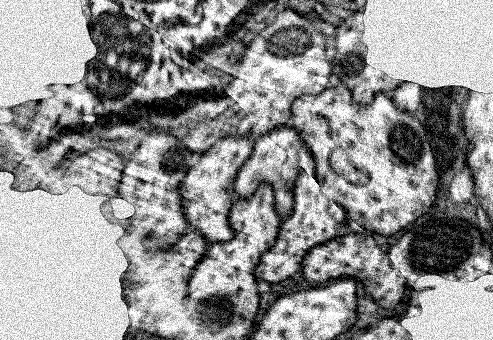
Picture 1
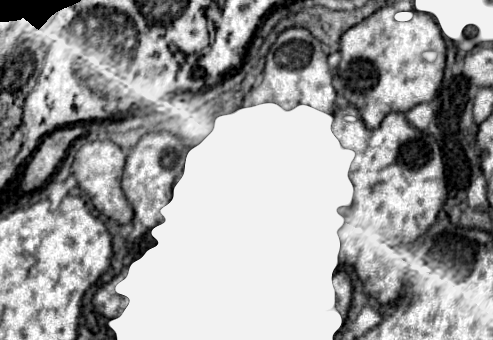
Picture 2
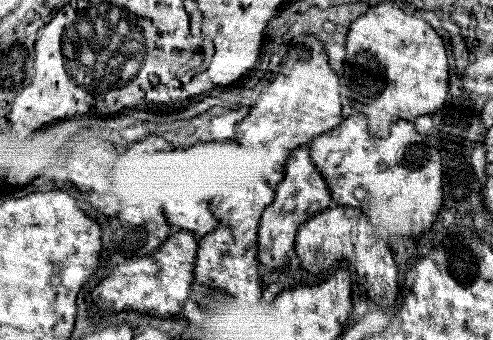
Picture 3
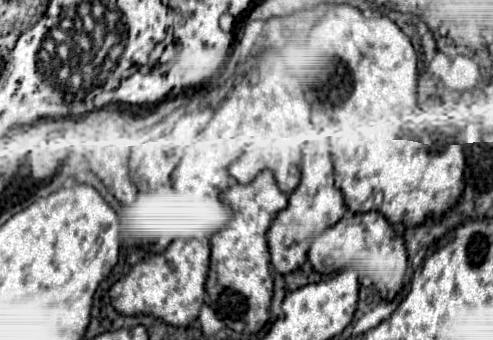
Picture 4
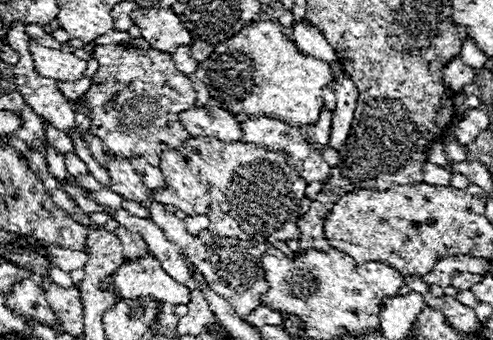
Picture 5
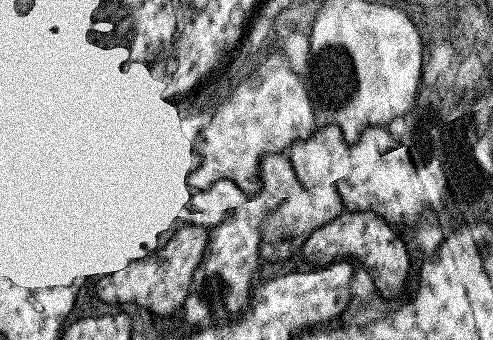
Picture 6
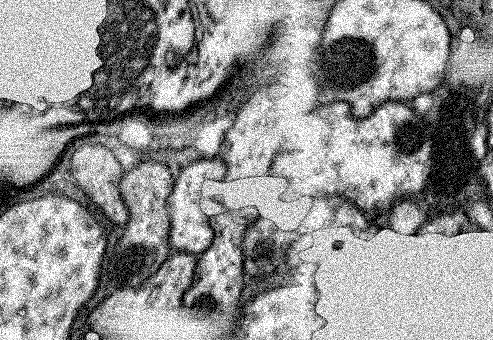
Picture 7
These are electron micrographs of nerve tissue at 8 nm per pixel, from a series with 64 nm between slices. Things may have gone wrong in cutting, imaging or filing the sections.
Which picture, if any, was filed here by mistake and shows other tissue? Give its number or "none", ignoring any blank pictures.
5

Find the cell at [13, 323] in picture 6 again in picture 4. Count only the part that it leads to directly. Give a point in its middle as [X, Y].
[32, 283]

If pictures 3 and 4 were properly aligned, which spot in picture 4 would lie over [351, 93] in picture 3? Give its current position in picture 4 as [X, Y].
[321, 97]

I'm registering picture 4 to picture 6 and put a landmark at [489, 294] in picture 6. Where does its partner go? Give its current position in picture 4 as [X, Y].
[474, 288]

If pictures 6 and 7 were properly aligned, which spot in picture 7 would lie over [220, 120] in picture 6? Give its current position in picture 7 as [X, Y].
[243, 122]

